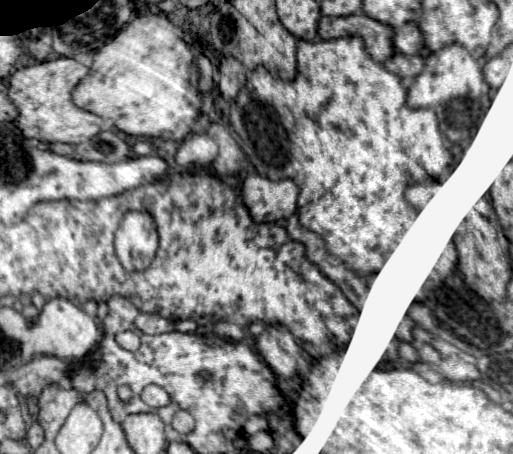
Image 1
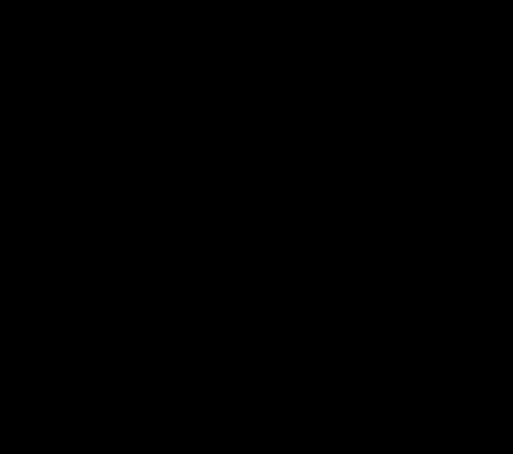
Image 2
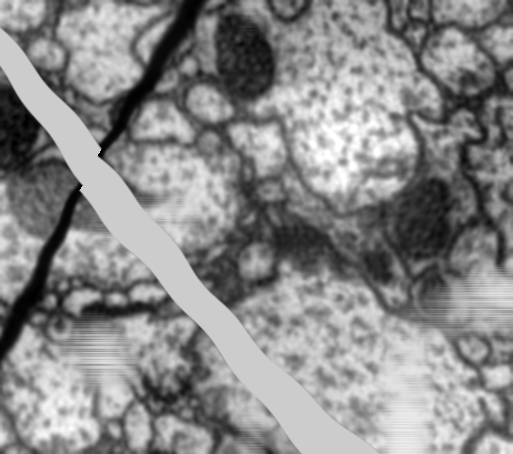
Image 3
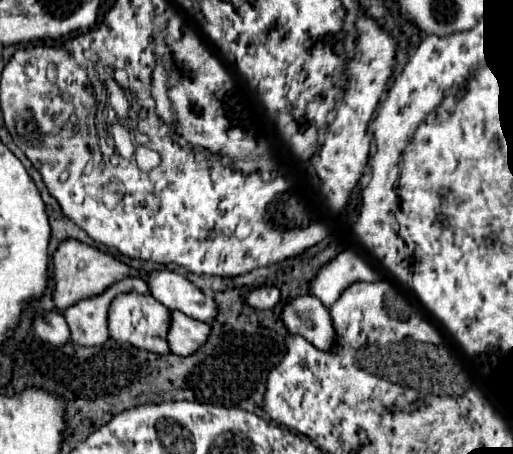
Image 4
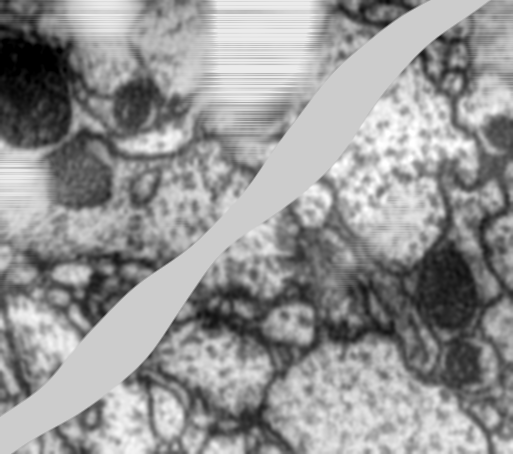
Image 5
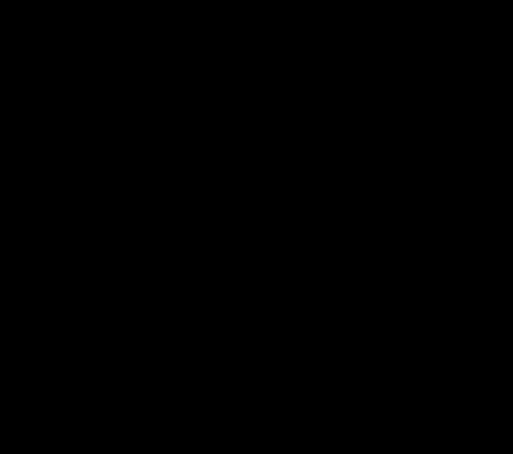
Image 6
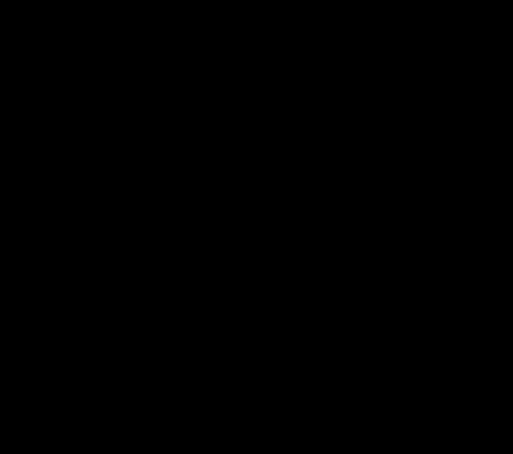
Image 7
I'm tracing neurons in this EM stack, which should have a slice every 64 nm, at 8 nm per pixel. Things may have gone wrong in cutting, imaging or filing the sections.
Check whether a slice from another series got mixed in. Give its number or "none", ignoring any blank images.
4

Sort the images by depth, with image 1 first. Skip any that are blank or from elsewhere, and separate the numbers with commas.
1, 5, 3

